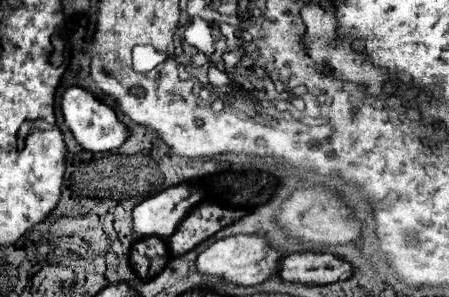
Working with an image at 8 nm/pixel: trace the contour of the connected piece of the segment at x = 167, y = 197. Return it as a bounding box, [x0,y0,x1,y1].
[133,184,203,238]

